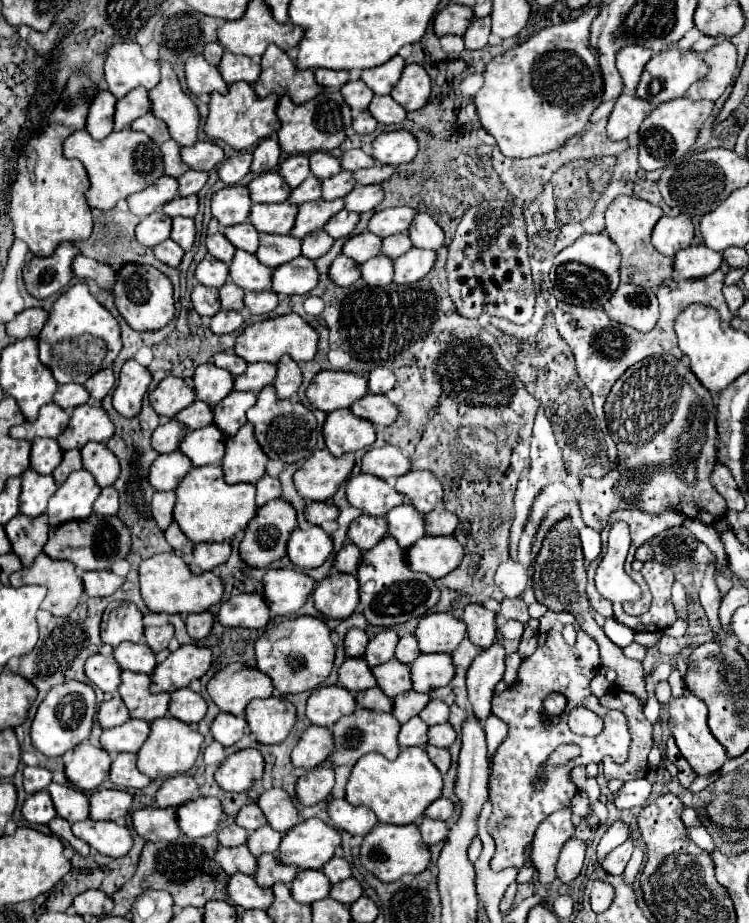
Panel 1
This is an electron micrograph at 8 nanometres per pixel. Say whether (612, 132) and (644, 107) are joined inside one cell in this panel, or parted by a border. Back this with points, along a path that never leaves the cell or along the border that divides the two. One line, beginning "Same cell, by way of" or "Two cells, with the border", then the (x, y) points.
Same cell, by way of (628, 117)

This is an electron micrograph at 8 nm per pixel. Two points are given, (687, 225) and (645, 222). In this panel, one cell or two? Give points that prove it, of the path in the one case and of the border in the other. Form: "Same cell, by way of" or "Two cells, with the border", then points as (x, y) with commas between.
Two cells, with the border (666, 213), (657, 222), (655, 228), (653, 228), (651, 244), (661, 254), (674, 259)

